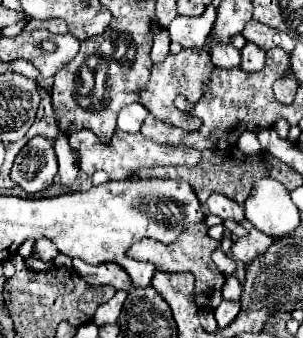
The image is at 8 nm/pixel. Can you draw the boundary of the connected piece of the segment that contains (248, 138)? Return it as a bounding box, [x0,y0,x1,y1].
[236,131,261,155]

